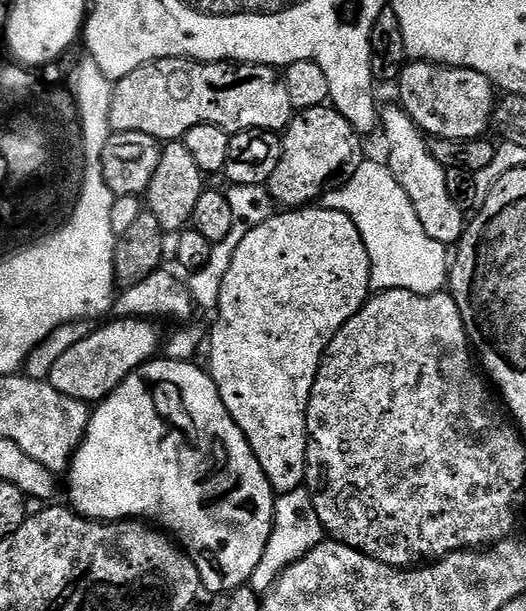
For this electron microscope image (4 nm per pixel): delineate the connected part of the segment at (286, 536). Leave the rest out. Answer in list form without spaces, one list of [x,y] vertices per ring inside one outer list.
[[[306,487],[292,492],[282,493],[275,501],[275,521],[269,534],[269,542],[265,546],[265,554],[261,554],[261,562],[257,562],[257,570],[253,570],[249,587],[254,592],[265,594],[279,580],[290,564],[305,558],[309,550],[324,543],[325,533],[315,509],[312,493]]]

